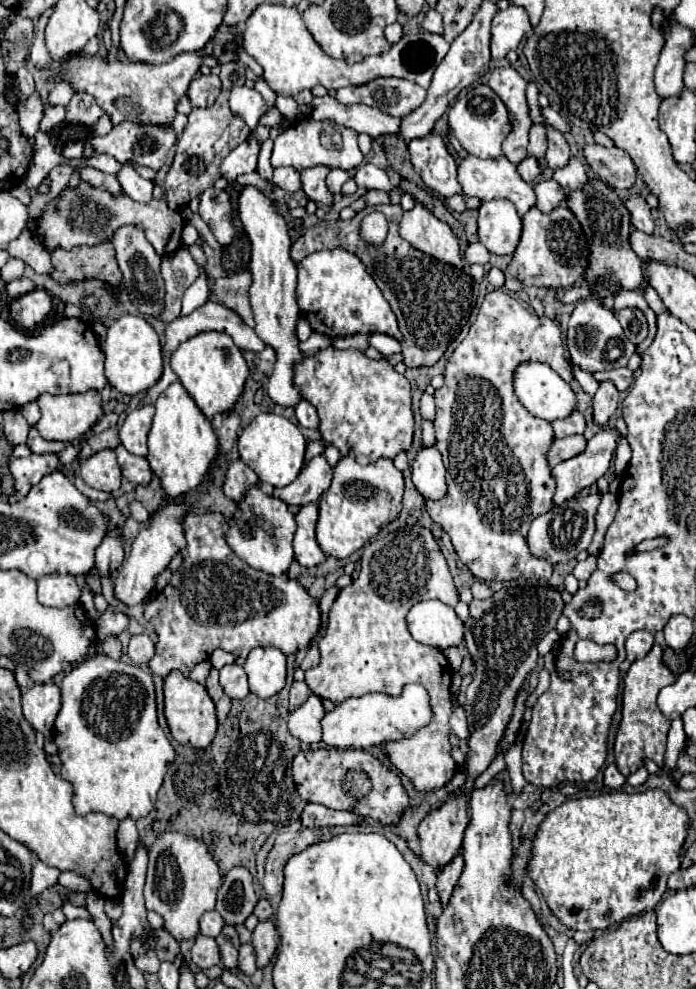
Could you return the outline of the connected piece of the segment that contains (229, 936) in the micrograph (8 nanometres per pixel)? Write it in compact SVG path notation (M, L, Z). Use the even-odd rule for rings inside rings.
M225 925L225 929L217 935L217 945L221 949L221 959L227 969L237 969L237 951L239 951L239 937L235 927Z

